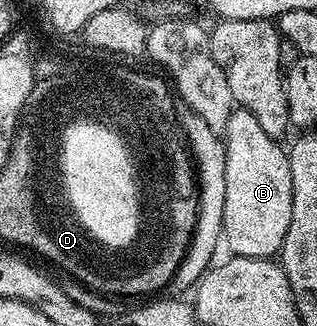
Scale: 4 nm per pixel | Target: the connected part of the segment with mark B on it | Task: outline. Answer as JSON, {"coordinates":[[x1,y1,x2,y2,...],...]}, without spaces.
{"coordinates":[[234,109,223,132,227,190,224,197,223,242,238,258,280,255,283,236,291,224,291,168,286,147,267,136,251,112]]}

